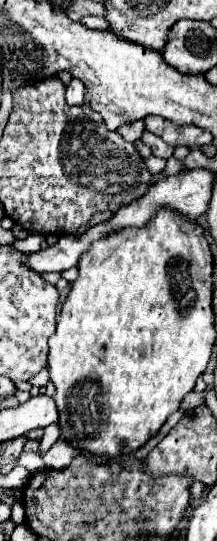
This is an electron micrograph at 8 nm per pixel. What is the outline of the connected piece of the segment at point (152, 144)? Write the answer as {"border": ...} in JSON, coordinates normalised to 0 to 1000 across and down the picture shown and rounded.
{"border":[[[664,242],[654,246],[654,253],[645,253],[645,261],[664,264],[664,268],[682,268],[691,275],[700,275],[700,283],[719,287],[719,290],[747,290],[747,294],[774,294],[793,283],[802,283],[802,275],[774,268],[774,264],[756,264],[737,253],[719,253],[719,250],[700,250],[700,246],[682,246],[682,242]]]}

